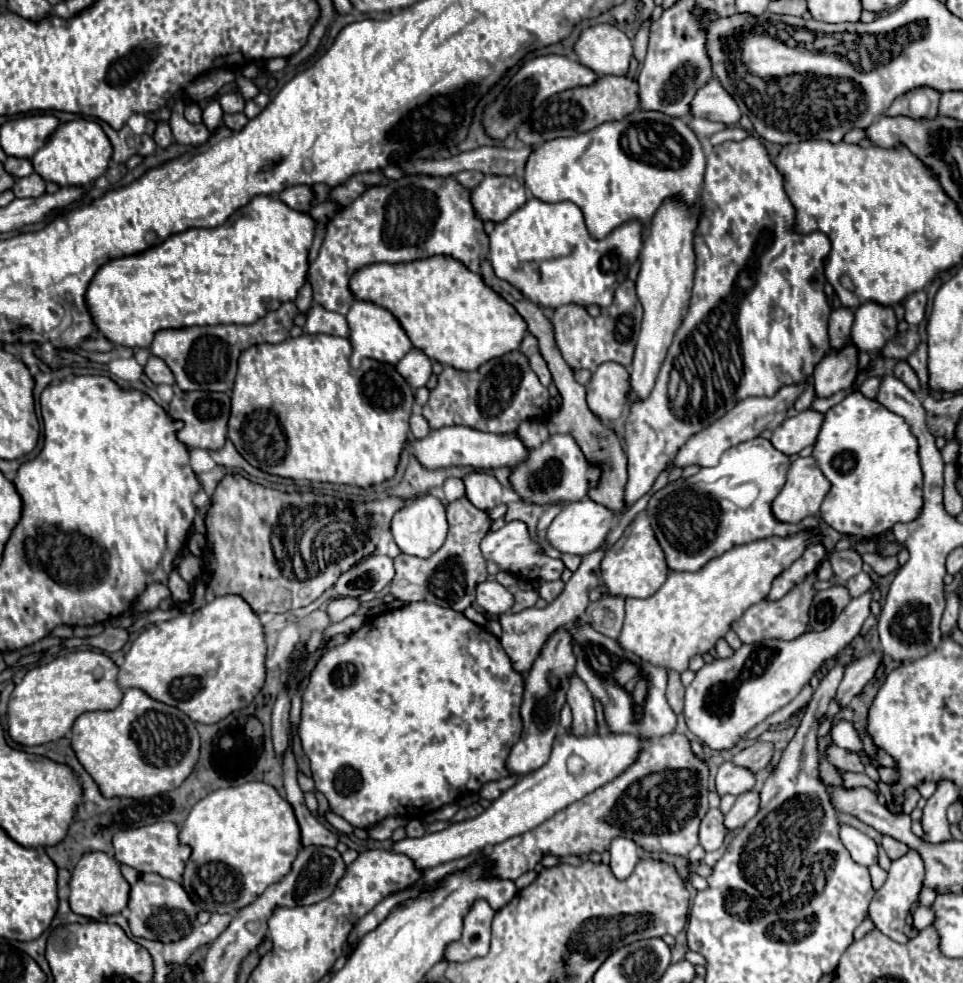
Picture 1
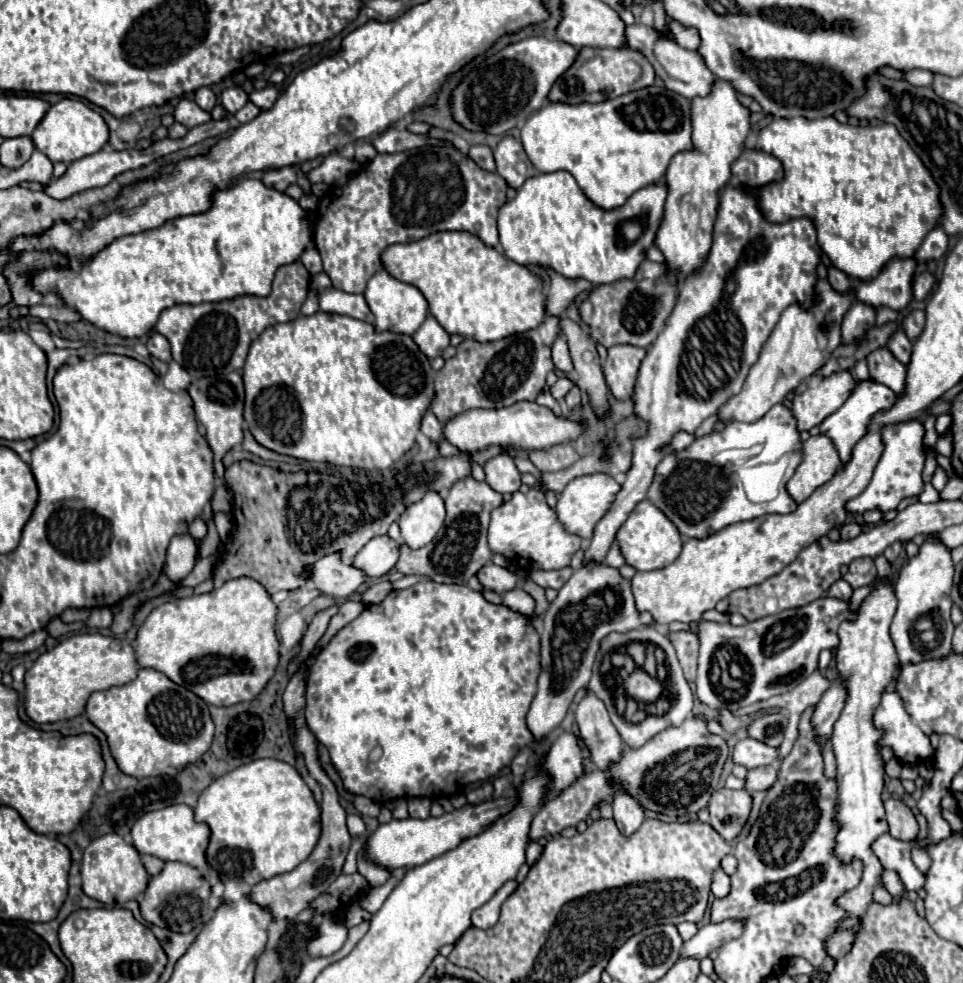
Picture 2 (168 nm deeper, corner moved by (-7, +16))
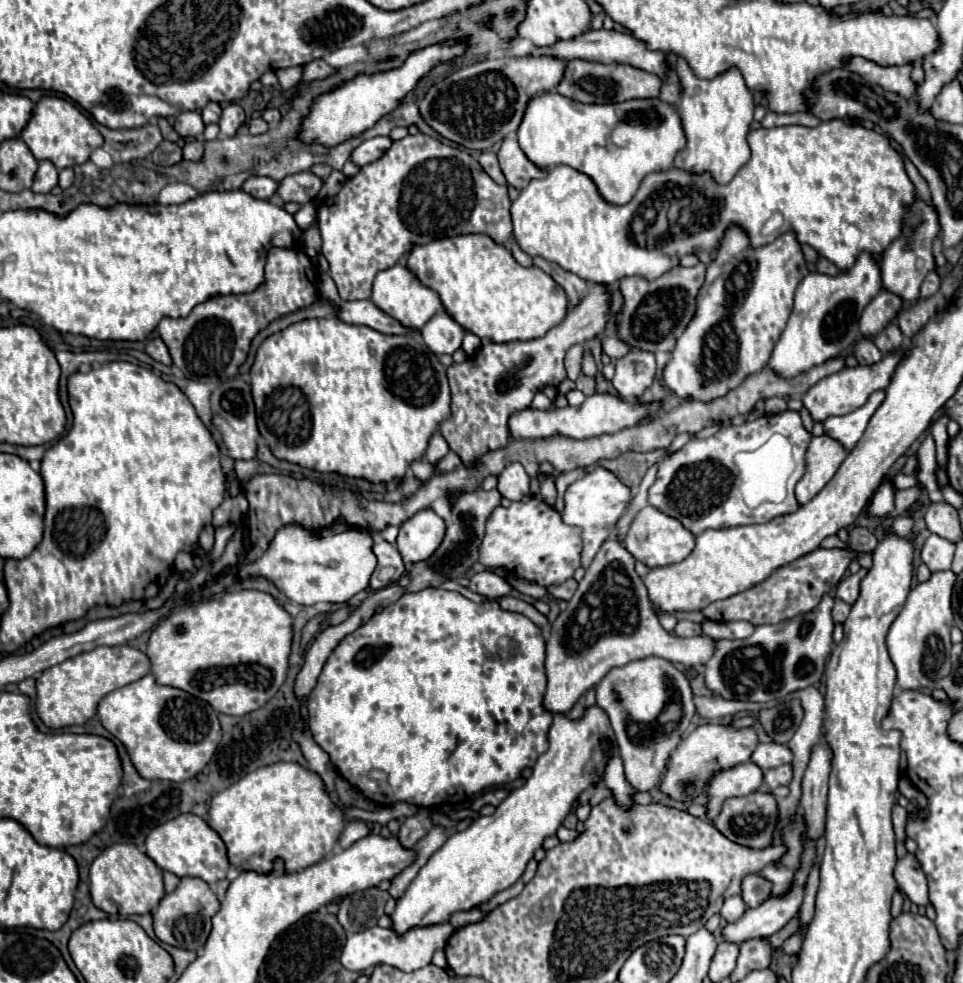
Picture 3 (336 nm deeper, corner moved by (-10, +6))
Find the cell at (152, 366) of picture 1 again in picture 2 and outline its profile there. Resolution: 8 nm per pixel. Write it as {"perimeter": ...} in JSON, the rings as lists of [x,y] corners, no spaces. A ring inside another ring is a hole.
{"perimeter":[[[158,332],[150,334],[150,338],[148,338],[148,342],[146,342],[146,348],[148,348],[148,352],[150,352],[154,358],[158,358],[158,360],[164,360],[164,362],[170,362],[170,360],[172,360],[170,344],[168,344],[168,340],[166,340],[164,336],[160,336]]]}

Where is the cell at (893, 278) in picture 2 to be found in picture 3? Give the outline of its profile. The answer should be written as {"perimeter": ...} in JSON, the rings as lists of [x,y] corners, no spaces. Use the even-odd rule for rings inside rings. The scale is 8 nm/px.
{"perimeter":[[[915,200],[913,206],[907,210],[903,234],[891,242],[891,246],[881,256],[881,280],[883,288],[897,294],[905,302],[917,302],[919,300],[919,286],[927,272],[935,268],[933,260],[933,240],[939,236],[939,222],[935,208],[927,206],[923,200]]]}

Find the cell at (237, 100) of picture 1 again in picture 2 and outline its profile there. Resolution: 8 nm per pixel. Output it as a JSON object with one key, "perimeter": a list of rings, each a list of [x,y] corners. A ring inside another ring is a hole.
{"perimeter":[[[238,86],[226,88],[226,90],[222,92],[222,96],[220,96],[220,104],[222,104],[222,108],[224,108],[228,114],[236,114],[246,102],[248,102],[248,94],[246,94],[242,88],[238,88]]]}

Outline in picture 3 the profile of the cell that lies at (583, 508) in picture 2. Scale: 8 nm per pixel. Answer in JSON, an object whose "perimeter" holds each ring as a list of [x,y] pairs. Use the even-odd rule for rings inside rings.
{"perimeter":[[[595,468],[591,474],[585,474],[583,478],[575,480],[567,492],[565,492],[565,510],[561,514],[563,522],[569,526],[581,528],[581,538],[583,538],[583,552],[581,552],[581,566],[587,568],[601,548],[601,544],[607,540],[611,530],[615,528],[617,520],[625,512],[625,508],[631,502],[631,490],[621,484],[615,474],[611,474],[605,468]]]}

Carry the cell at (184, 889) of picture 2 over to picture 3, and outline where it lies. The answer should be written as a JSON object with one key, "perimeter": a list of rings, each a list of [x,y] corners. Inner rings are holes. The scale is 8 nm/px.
{"perimeter":[[[185,876],[181,878],[179,886],[171,894],[165,894],[159,906],[151,912],[153,928],[161,942],[167,942],[171,946],[185,948],[185,950],[195,950],[199,954],[205,946],[207,934],[211,932],[211,918],[215,916],[217,910],[219,910],[219,900],[209,888],[209,884],[203,882],[201,878]]]}

